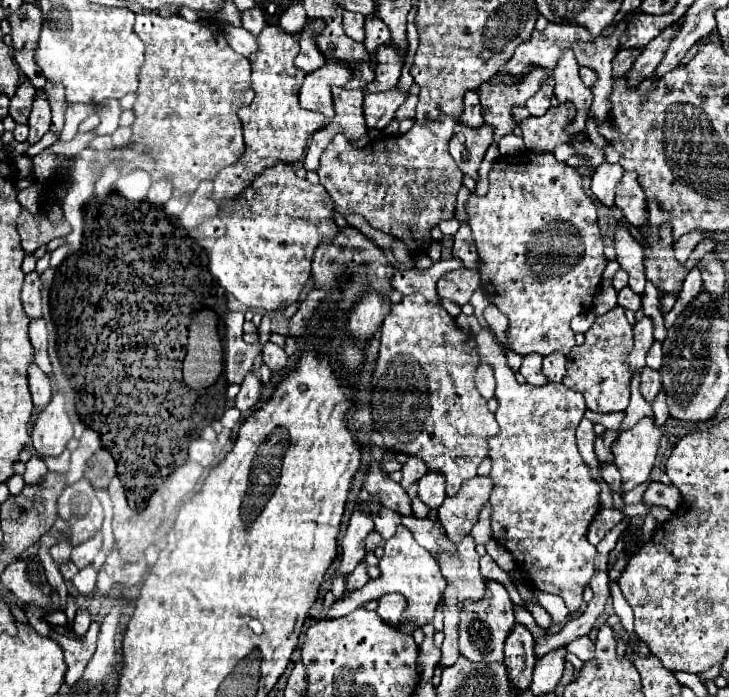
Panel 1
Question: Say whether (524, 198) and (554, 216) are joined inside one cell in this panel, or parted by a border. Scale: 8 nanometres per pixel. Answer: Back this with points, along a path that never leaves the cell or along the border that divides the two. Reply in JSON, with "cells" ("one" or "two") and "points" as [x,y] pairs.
{"cells":"one","points":[[541,209]]}

